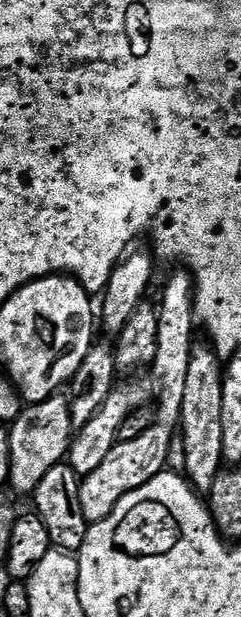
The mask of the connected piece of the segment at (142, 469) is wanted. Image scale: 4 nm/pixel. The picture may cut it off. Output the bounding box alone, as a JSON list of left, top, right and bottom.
[80,269,196,524]

